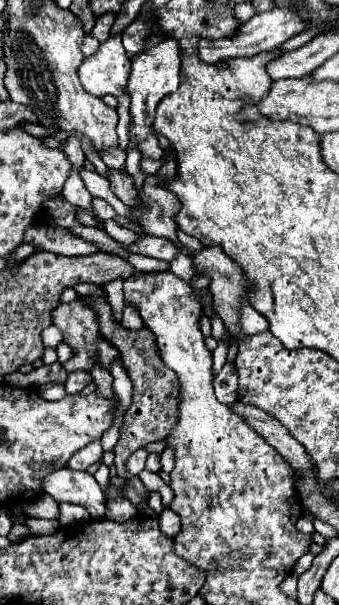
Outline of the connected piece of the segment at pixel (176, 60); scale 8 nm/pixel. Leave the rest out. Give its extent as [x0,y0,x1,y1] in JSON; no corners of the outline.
[128,38,180,160]

